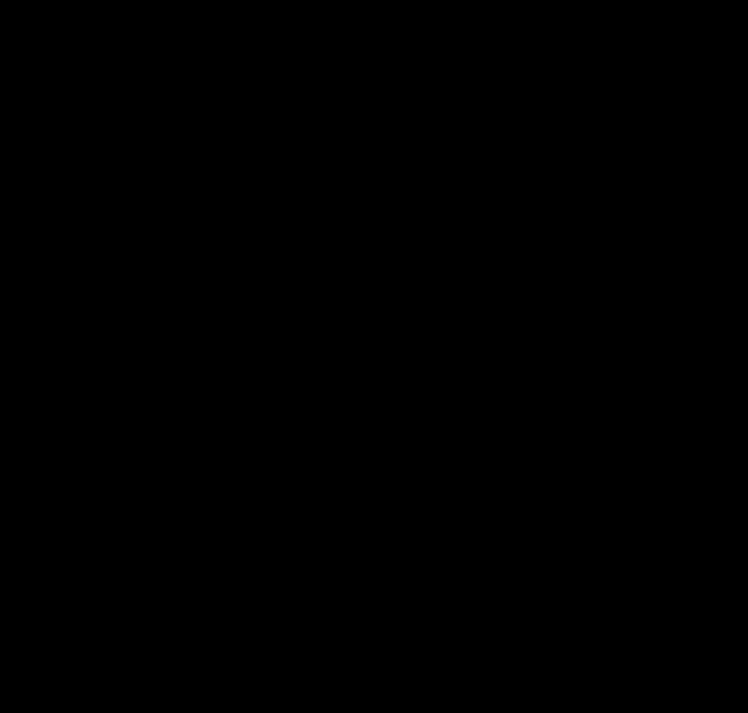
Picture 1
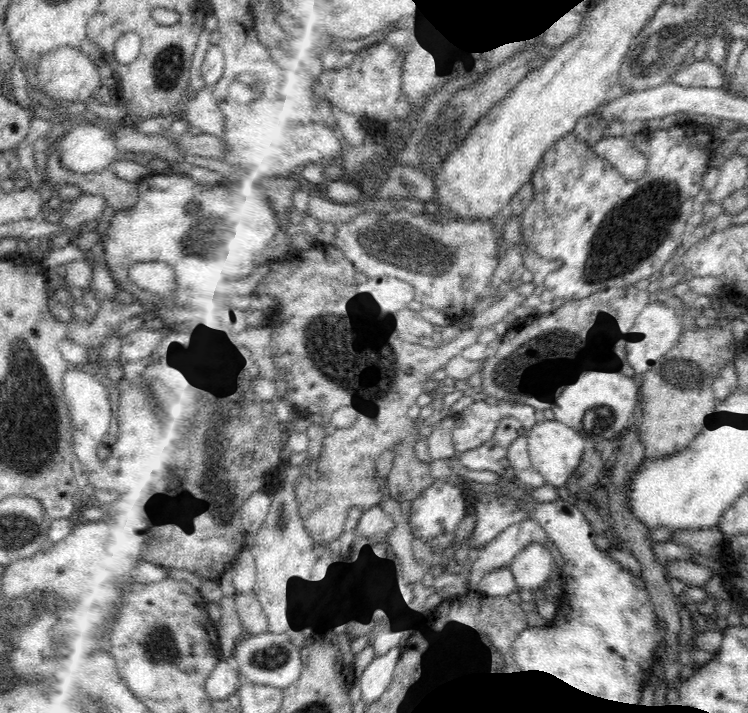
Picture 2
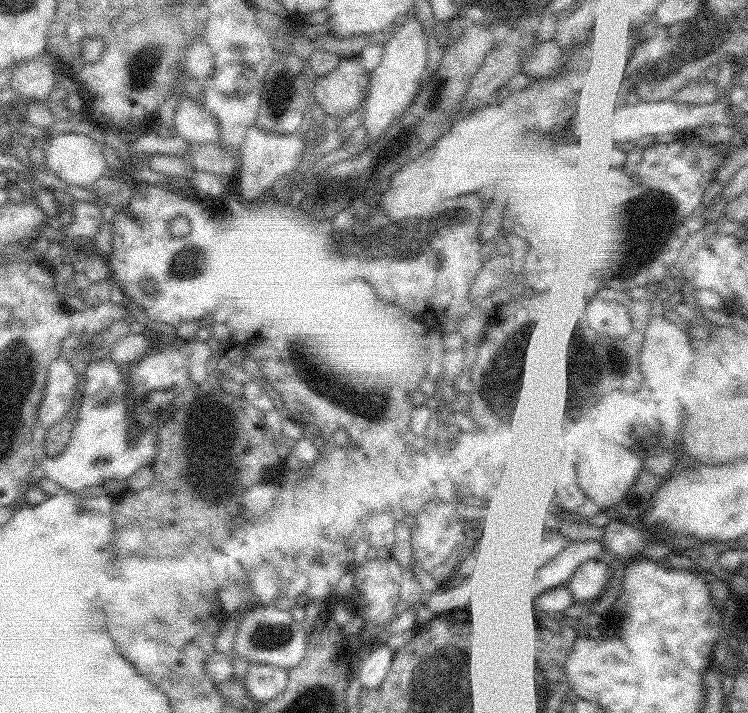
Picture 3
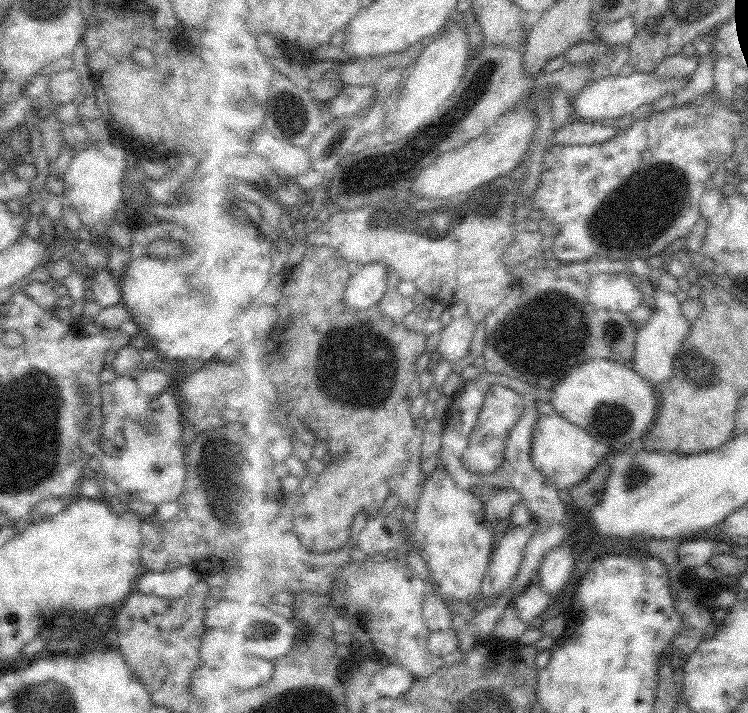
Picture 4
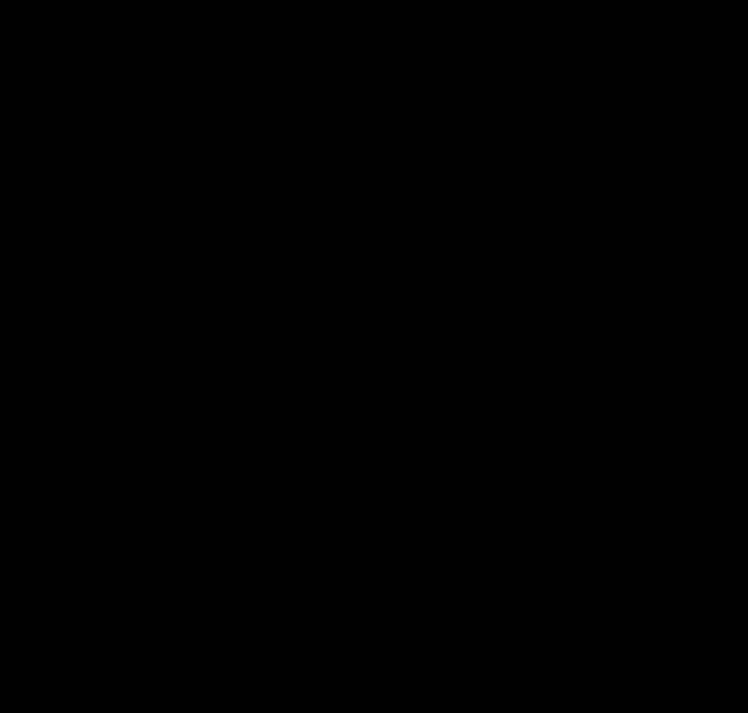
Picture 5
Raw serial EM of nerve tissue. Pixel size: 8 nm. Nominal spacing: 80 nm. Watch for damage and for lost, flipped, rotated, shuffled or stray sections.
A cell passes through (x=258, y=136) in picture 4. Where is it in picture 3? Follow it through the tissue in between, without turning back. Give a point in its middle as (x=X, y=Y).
(x=262, y=159)

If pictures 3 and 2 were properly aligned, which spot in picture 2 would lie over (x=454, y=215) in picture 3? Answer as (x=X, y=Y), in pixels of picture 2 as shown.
(x=480, y=244)

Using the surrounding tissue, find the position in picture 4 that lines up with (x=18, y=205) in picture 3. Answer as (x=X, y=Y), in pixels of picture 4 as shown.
(x=31, y=229)

